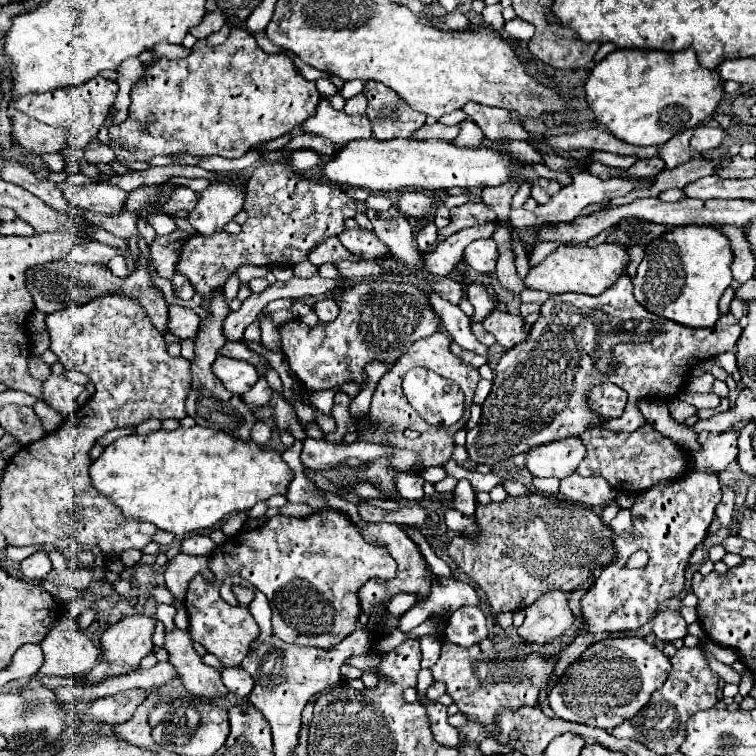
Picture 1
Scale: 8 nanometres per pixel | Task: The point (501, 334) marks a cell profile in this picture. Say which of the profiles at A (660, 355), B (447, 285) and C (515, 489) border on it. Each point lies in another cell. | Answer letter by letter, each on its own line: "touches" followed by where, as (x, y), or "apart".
A: touches (518, 343)
B: apart
C: apart

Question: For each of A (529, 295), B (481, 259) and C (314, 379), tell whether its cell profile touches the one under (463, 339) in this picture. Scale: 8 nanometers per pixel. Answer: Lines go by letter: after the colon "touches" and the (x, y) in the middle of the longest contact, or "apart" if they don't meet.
A: apart
B: apart
C: touches (433, 309)

